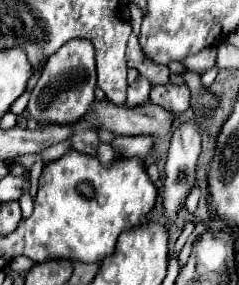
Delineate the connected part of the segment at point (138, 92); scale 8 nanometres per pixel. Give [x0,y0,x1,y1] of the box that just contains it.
[127,77,151,107]

